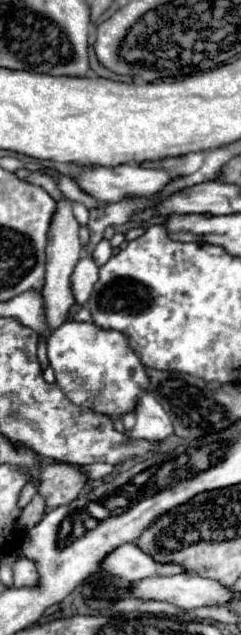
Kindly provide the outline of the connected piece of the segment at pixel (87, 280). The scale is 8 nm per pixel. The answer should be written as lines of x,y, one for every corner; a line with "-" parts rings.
84,256
72,274
72,292
78,304
86,304
90,294
92,294
92,286
98,282
98,266
90,256

